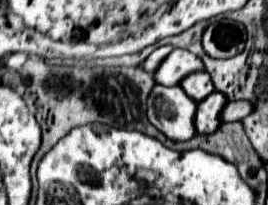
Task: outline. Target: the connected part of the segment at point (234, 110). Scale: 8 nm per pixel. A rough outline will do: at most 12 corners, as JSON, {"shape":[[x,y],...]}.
{"shape":[[232,101],[224,105],[220,121],[240,121],[250,113],[246,101]]}

